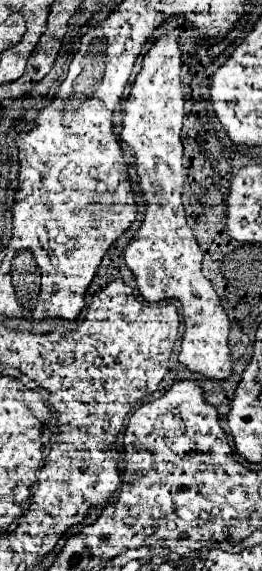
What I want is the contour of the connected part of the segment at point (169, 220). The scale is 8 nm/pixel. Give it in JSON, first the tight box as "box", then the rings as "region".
{"box":[120,32,232,378],"region":[[[168,32],[152,44],[150,52],[144,56],[142,70],[138,72],[136,80],[130,86],[130,94],[124,98],[122,104],[122,130],[120,130],[120,140],[134,150],[136,156],[136,172],[138,172],[138,182],[142,188],[142,198],[146,202],[146,216],[144,222],[140,224],[138,232],[134,238],[126,244],[124,248],[124,262],[136,276],[136,286],[140,294],[148,302],[156,300],[166,300],[166,298],[176,298],[182,304],[184,310],[184,324],[188,332],[184,332],[182,338],[182,348],[178,354],[178,360],[194,370],[200,372],[208,378],[228,378],[232,372],[232,360],[230,360],[230,348],[226,344],[230,322],[226,312],[220,306],[220,298],[214,292],[212,284],[208,278],[202,276],[200,264],[203,261],[203,253],[192,236],[188,224],[186,224],[186,214],[184,206],[180,202],[182,198],[182,184],[184,184],[184,166],[182,166],[182,140],[180,140],[180,130],[182,130],[182,118],[184,118],[184,94],[182,94],[182,82],[180,82],[180,66],[182,66],[182,50],[178,42],[178,34]]]}

